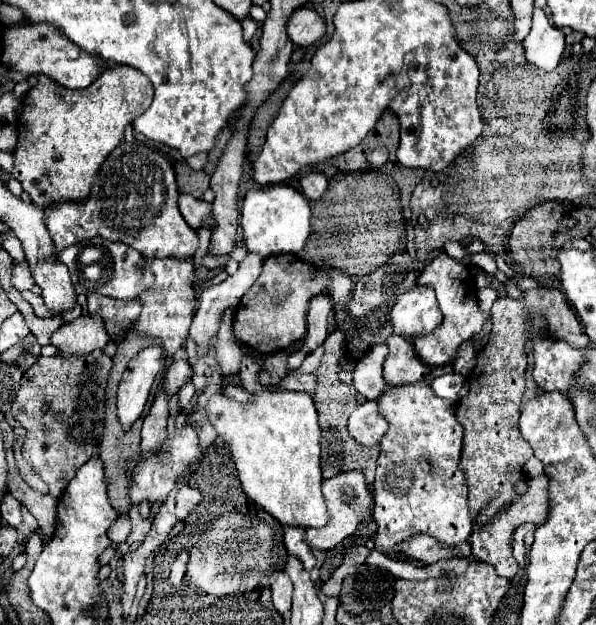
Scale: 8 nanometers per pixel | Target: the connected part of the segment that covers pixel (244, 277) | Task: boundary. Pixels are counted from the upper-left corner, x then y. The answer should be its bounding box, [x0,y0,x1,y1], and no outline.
[189,254,263,356]

